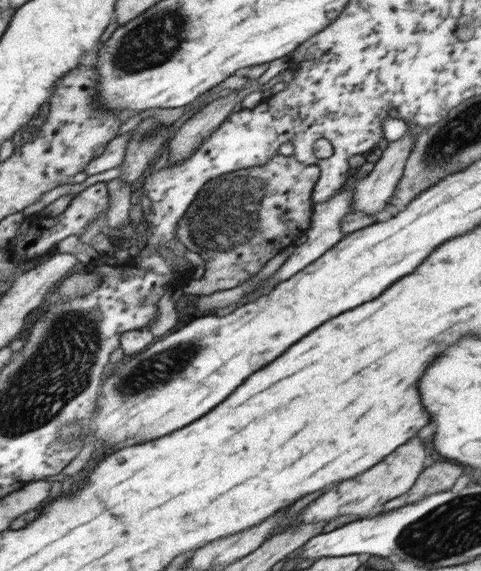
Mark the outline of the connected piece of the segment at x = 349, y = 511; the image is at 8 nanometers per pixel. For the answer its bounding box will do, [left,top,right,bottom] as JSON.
[295,438,426,524]

